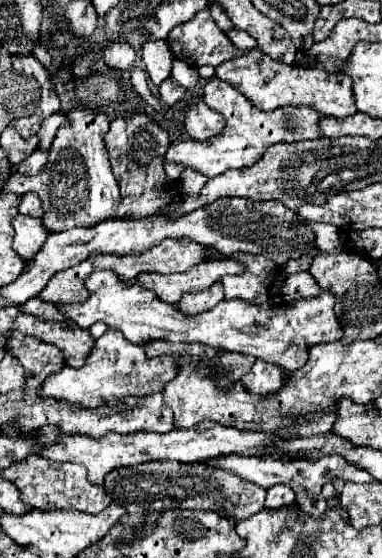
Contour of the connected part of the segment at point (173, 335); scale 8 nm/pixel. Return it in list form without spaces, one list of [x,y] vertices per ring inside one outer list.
[[[100,269],[92,273],[86,279],[86,285],[90,291],[88,301],[72,307],[60,307],[60,311],[84,329],[96,321],[102,321],[136,345],[142,345],[148,339],[204,343],[210,347],[268,359],[268,363],[280,363],[280,367],[296,371],[306,363],[308,347],[318,343],[334,343],[342,337],[342,327],[332,311],[334,299],[328,291],[322,291],[312,299],[284,299],[284,295],[278,295],[264,305],[244,303],[242,299],[222,301],[200,315],[188,317],[174,305],[160,301],[150,289],[144,289],[138,283],[126,287],[112,271]]]

